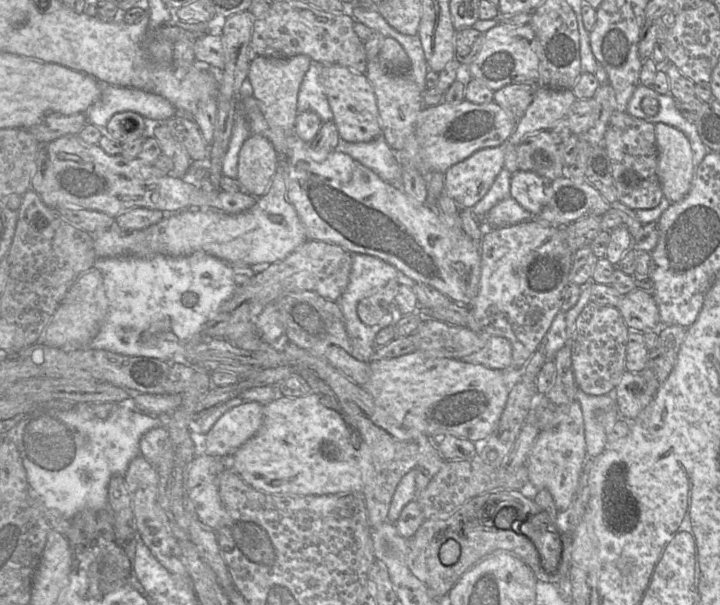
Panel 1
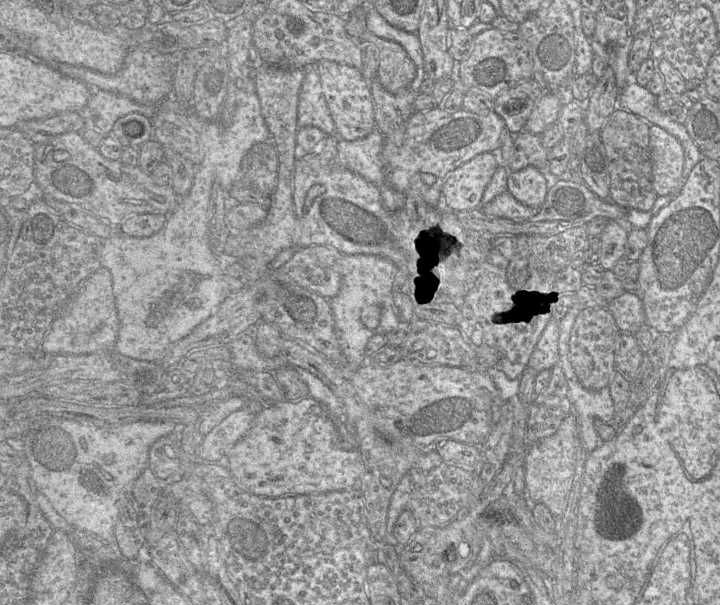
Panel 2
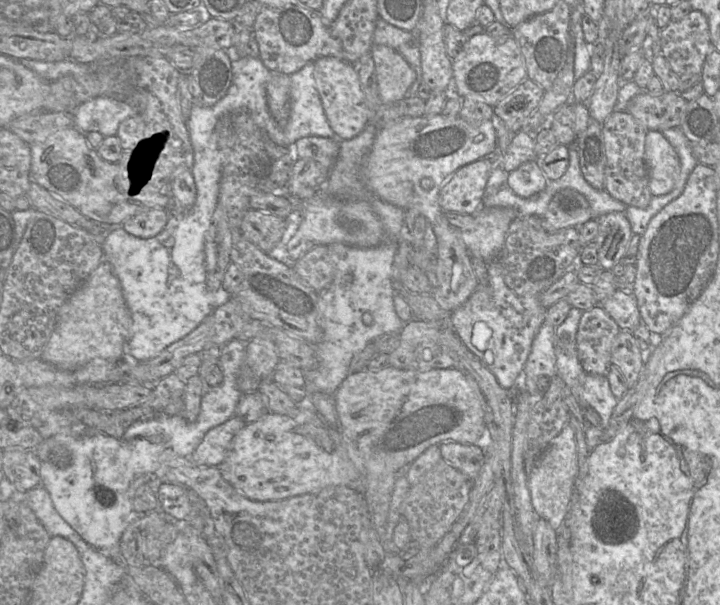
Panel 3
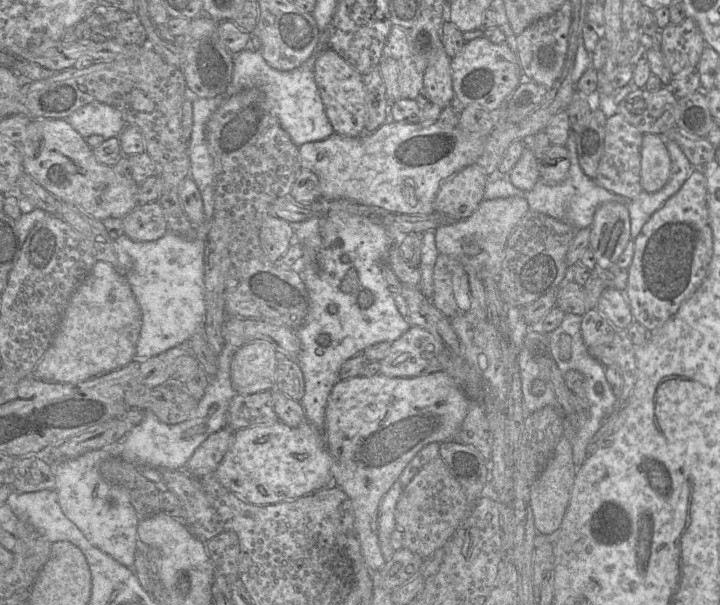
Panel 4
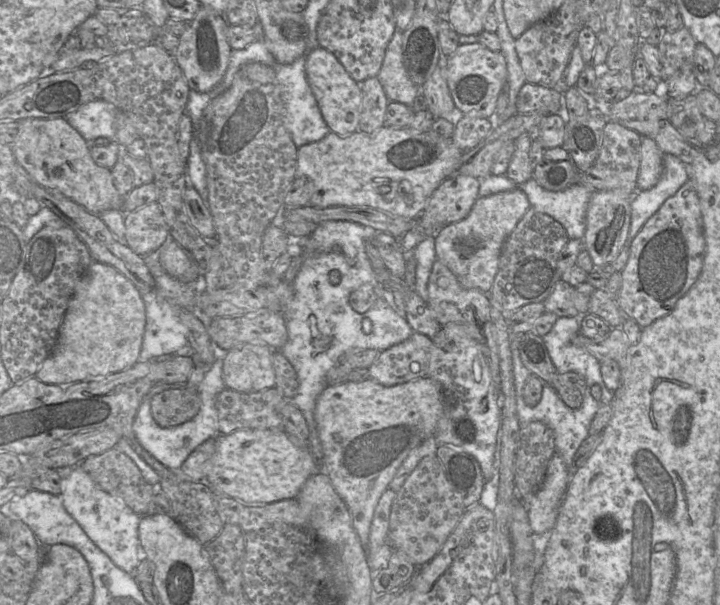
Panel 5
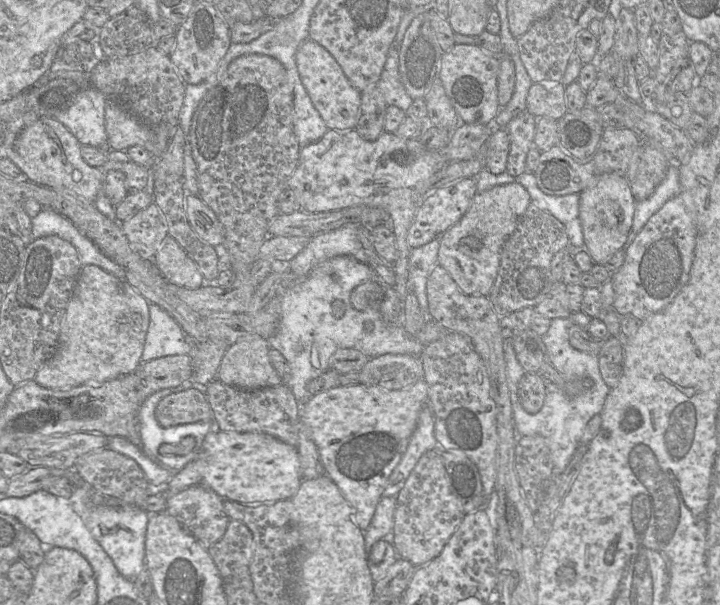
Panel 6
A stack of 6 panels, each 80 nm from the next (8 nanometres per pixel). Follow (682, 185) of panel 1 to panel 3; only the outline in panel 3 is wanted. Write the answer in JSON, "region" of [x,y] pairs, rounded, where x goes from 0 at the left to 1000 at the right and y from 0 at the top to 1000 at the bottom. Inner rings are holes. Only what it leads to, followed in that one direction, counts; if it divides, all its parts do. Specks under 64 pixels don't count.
{"region":[[[900,217],[896,230],[896,266],[906,322],[917,324],[931,317],[944,283],[944,264],[918,217]]]}

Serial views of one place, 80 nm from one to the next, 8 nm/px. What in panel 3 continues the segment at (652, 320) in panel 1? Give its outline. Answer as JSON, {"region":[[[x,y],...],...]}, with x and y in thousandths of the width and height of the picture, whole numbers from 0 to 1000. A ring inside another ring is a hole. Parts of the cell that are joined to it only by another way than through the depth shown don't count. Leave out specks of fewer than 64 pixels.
{"region":[[[857,478],[831,504],[840,511],[863,545],[878,547],[892,532],[883,493],[875,481]]]}

